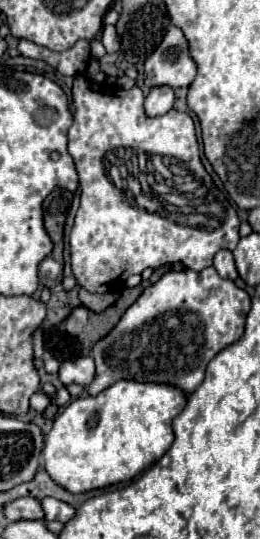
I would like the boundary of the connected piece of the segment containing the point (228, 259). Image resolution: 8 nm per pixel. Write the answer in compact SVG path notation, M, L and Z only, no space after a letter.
M223 249L215 255L215 261L213 261L213 267L217 269L217 273L223 277L223 279L231 279L235 281L237 279L237 269L235 269L235 261L233 261L233 253Z

